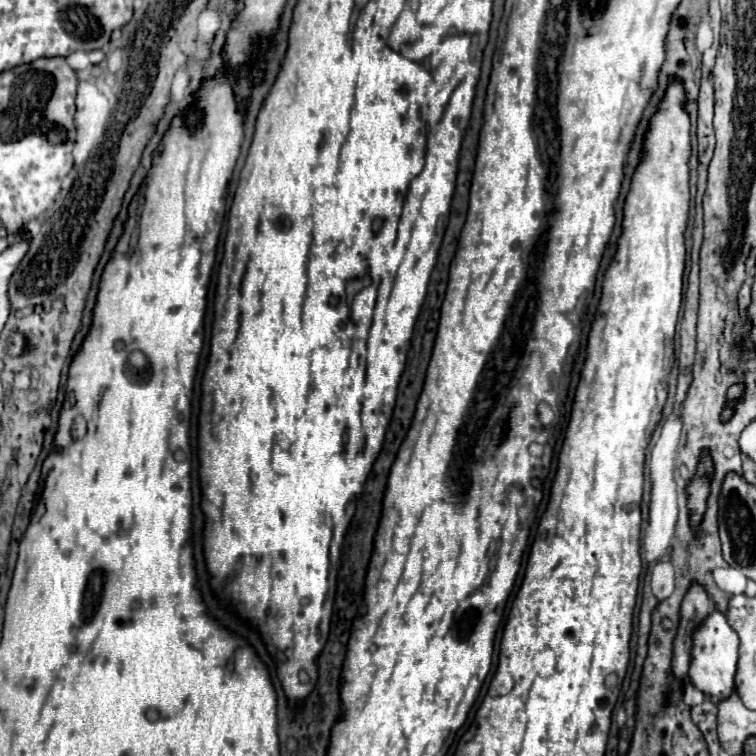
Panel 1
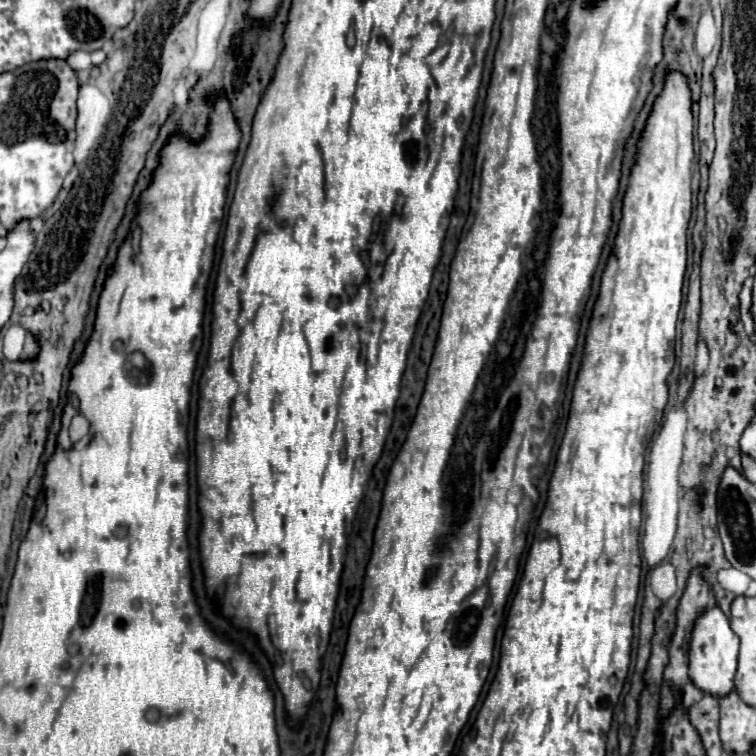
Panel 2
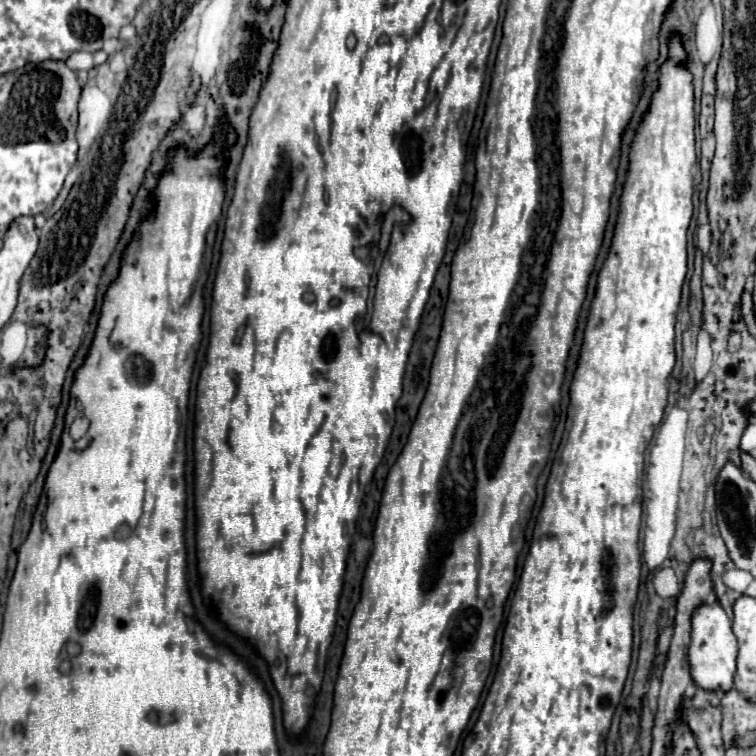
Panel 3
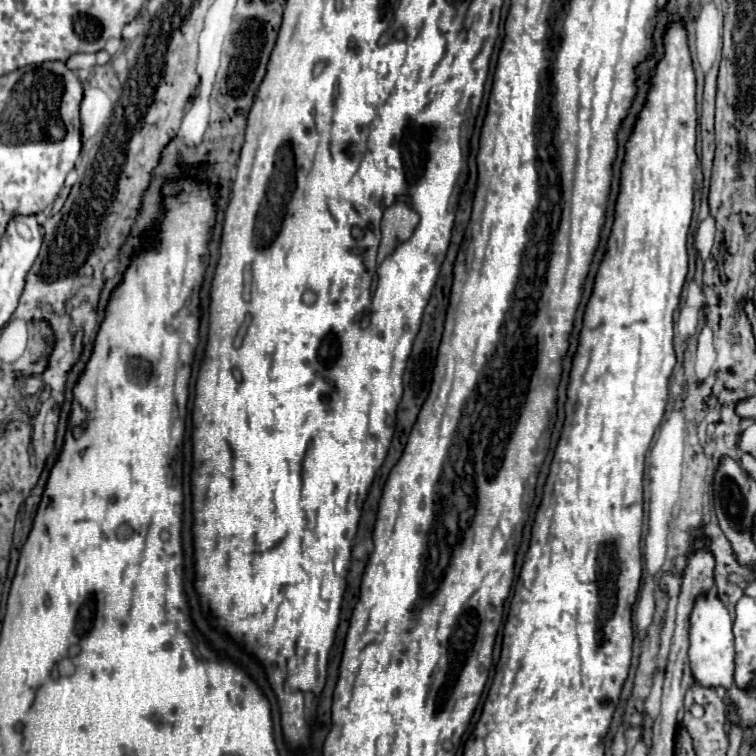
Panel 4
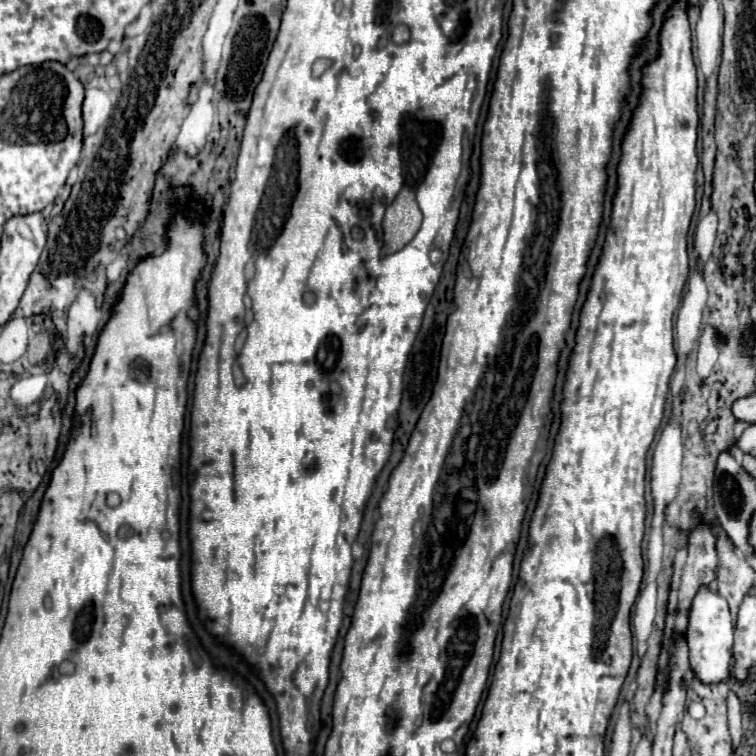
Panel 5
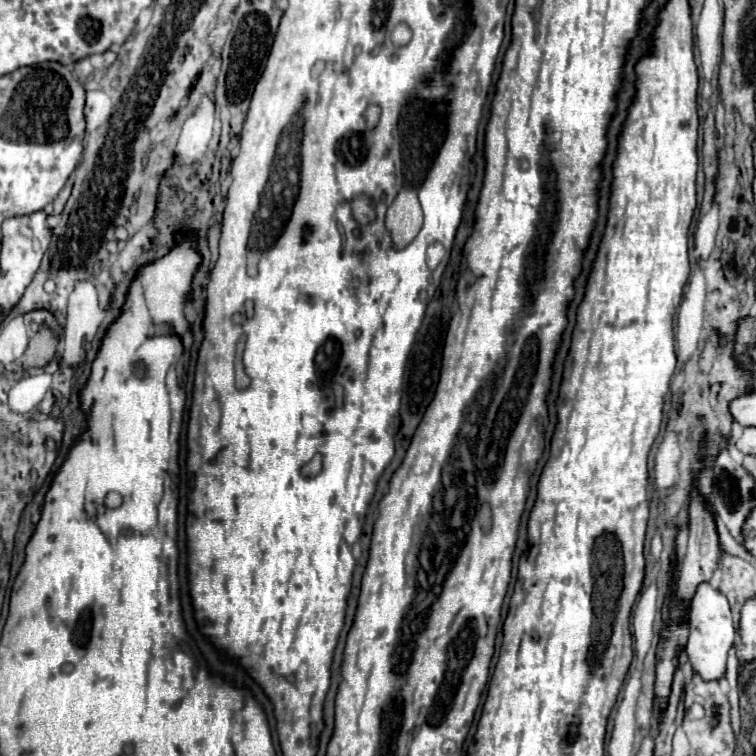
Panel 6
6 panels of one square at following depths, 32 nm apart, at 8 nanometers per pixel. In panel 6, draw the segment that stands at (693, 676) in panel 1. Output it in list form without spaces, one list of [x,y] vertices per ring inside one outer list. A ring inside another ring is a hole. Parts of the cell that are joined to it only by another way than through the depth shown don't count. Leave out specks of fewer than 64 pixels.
[[[708,582],[700,584],[692,598],[692,604],[690,604],[688,626],[690,626],[690,634],[688,634],[688,642],[686,642],[686,652],[688,652],[688,660],[694,668],[694,672],[702,680],[720,680],[726,674],[728,652],[730,652],[730,648],[734,644],[734,636],[736,636],[736,628],[732,622],[732,614],[730,614],[726,596],[720,594],[718,590],[714,590]]]

